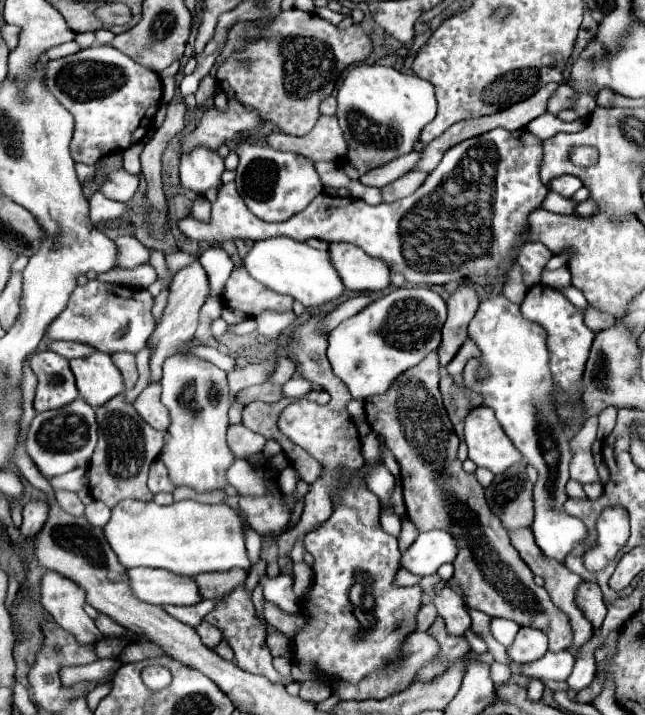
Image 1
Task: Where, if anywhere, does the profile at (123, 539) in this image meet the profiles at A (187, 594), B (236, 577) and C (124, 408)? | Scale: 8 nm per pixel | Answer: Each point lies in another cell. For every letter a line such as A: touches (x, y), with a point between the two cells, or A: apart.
A: touches (163, 568)
B: touches (222, 570)
C: touches (131, 498)

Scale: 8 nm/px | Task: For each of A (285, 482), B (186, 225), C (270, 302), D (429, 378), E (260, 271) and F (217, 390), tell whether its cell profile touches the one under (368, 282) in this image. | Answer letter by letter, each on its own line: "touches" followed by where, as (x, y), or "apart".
A: apart
B: touches (365, 252)
C: apart
D: apart
E: touches (336, 270)
F: apart

